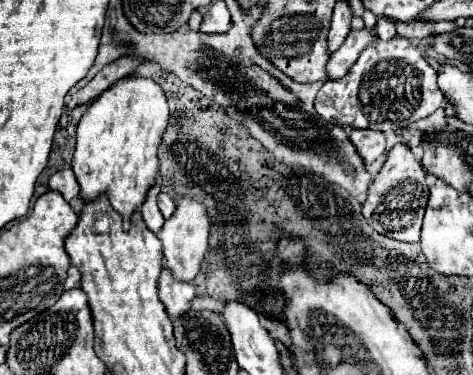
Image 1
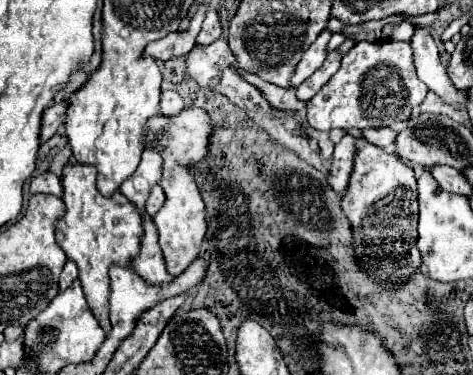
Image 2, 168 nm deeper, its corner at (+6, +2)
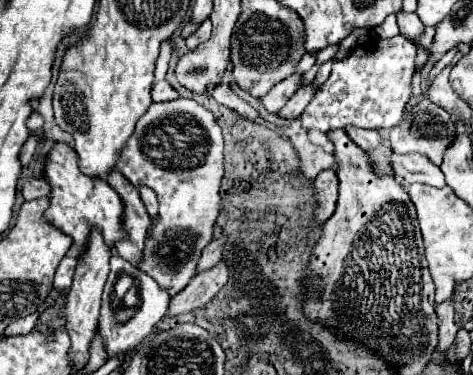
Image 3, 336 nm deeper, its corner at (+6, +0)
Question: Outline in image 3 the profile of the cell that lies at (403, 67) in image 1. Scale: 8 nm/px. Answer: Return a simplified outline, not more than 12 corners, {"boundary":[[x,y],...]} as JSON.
{"boundary":[[371,40],[333,64],[305,130],[393,128],[415,46]]}

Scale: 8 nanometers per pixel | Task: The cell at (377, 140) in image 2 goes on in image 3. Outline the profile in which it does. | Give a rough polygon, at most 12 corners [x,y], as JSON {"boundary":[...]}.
{"boundary":[[345,128],[349,138],[363,150],[381,144],[377,130]]}

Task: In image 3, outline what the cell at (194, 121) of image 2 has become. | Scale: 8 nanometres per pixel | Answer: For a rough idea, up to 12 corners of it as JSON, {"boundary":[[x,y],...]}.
{"boundary":[[191,98],[139,118],[117,170],[159,198],[139,270],[175,296],[221,210],[221,128]]}

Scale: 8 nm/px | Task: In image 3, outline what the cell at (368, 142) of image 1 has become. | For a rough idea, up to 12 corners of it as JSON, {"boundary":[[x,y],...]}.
{"boundary":[[321,172],[317,190],[317,220],[325,222],[337,202],[337,172]]}

